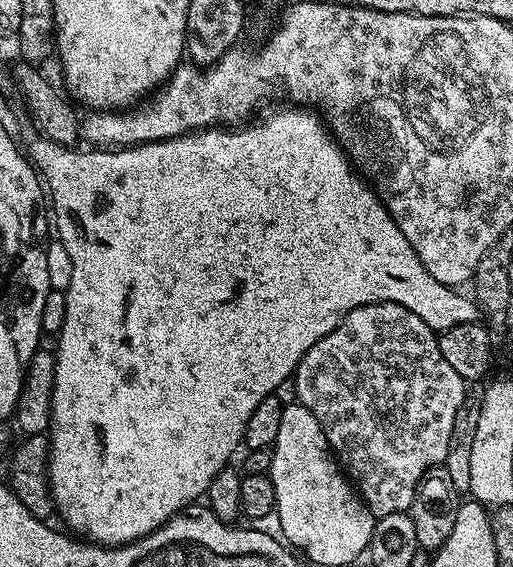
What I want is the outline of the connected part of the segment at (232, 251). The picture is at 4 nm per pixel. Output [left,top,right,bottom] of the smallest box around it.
[20,107,480,547]

